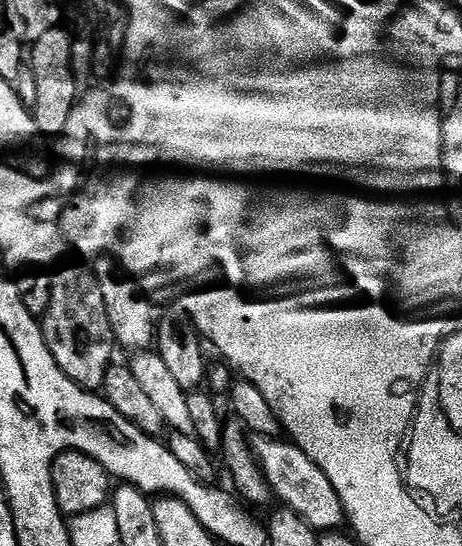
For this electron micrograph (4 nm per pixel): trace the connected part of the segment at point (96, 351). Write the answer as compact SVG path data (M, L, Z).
M68 265L57 273L51 274L52 294L50 295L50 311L42 319L44 342L54 355L54 363L74 383L78 383L85 391L96 391L103 386L106 371L113 364L112 349L117 348L114 335L110 331L110 319L106 315L106 303L102 303L102 287L98 287L98 279L91 268L83 269L80 265Z

